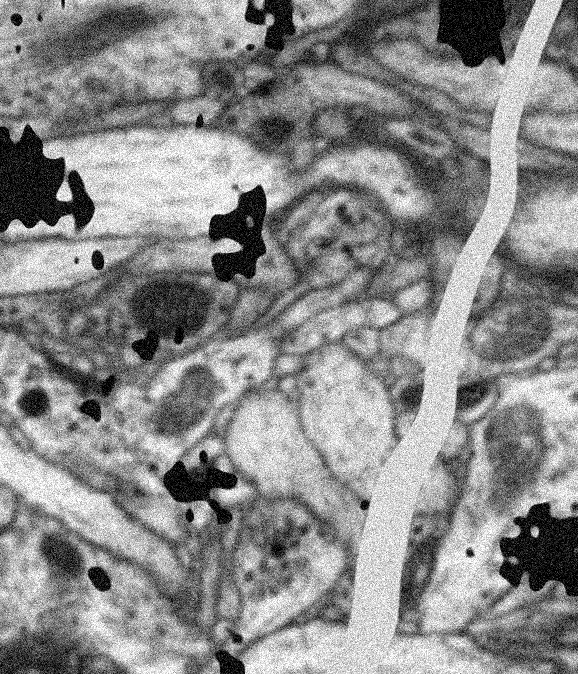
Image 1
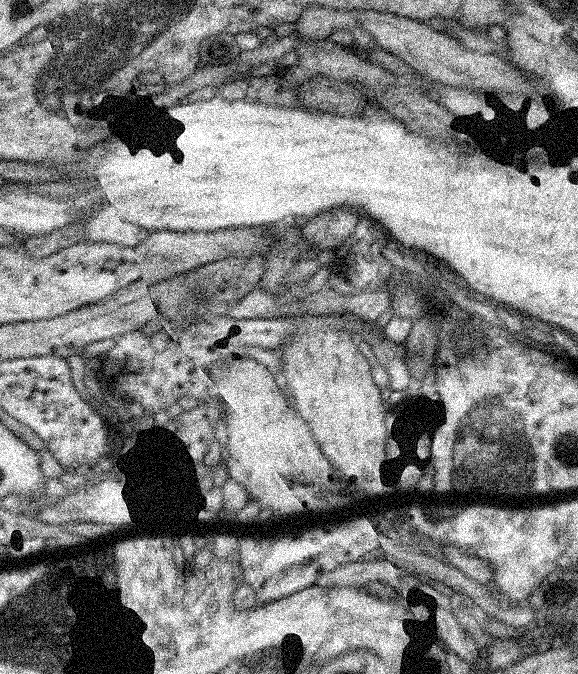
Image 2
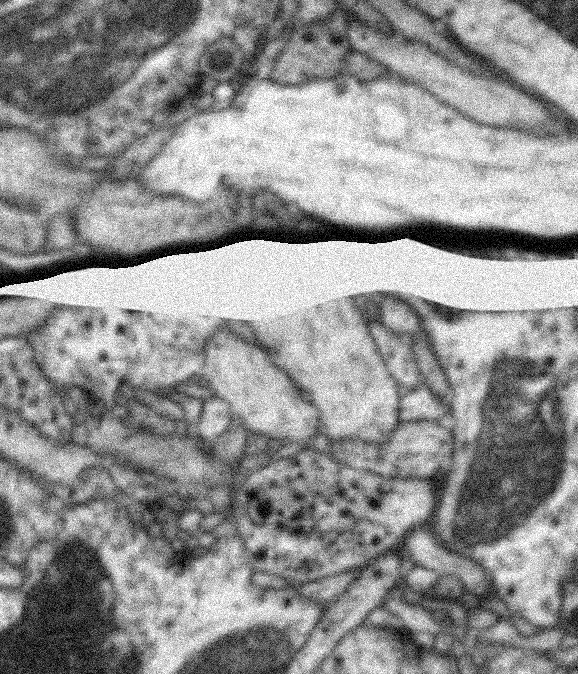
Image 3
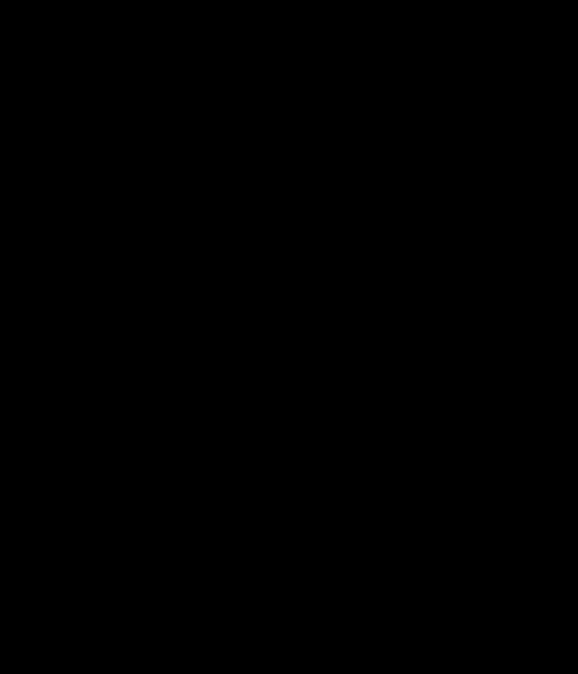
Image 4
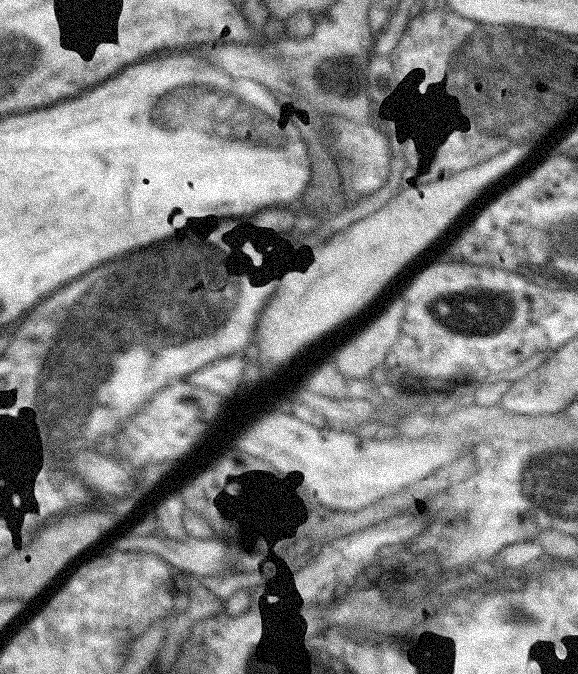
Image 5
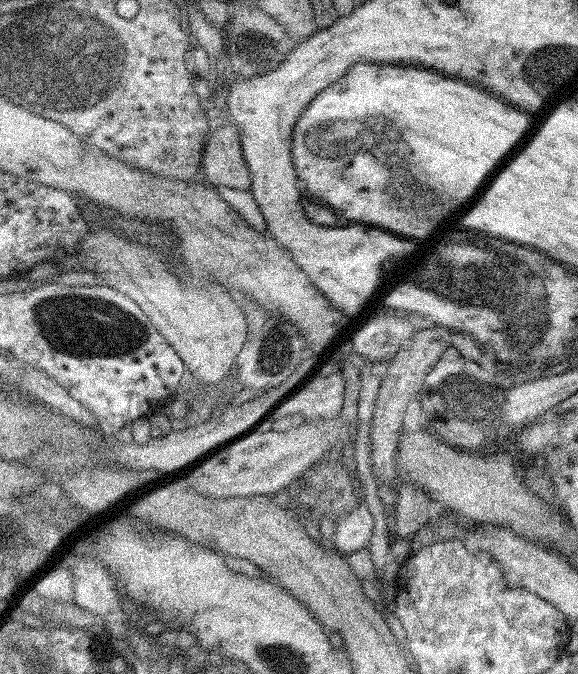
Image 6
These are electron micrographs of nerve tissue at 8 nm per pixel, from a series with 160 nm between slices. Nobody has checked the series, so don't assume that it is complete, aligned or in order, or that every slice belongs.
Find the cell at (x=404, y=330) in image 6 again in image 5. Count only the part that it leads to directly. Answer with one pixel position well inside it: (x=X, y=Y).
(x=221, y=381)

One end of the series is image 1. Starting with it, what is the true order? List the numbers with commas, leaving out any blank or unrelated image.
1, 2, 3, 5, 6

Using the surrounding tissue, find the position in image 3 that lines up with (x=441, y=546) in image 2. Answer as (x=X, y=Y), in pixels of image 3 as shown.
(x=463, y=579)

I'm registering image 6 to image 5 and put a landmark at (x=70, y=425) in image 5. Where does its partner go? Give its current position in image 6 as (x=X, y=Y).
(x=509, y=374)

